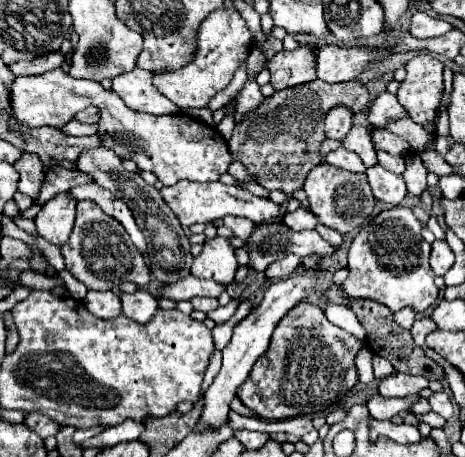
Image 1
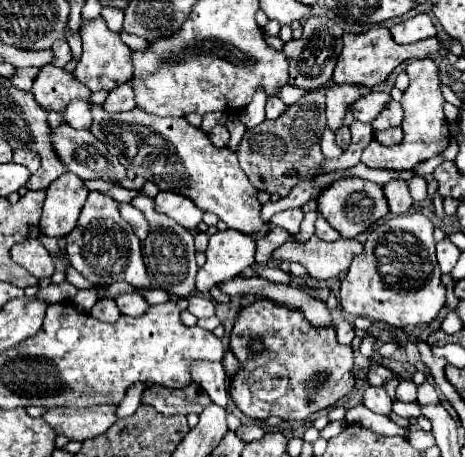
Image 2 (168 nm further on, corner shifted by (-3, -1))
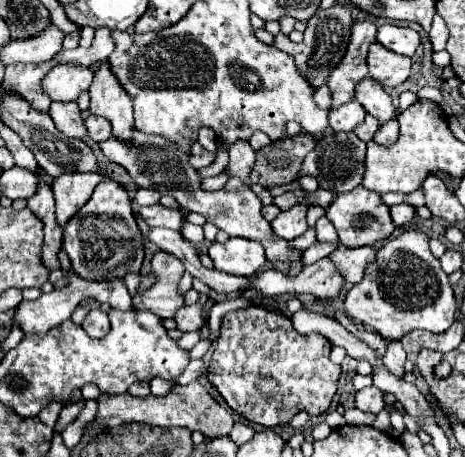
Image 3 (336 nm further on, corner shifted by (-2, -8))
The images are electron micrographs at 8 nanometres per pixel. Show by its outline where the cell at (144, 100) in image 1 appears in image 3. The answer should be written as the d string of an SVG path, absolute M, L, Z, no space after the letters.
M90 116L86 120L86 130L88 130L88 136L94 140L94 142L102 142L102 140L108 140L110 138L110 122L102 116Z

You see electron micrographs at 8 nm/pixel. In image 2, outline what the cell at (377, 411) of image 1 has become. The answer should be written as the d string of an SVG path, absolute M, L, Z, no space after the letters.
M369 387L365 391L365 397L363 397L363 405L367 409L371 409L373 413L379 413L379 415L391 415L391 397L387 395L385 389L381 387Z

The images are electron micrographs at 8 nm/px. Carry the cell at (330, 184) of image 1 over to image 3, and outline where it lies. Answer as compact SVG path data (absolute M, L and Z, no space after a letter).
M362 186L340 194L328 208L326 208L326 216L328 220L336 226L340 244L348 246L348 248L360 248L366 244L374 244L378 240L386 240L392 236L394 232L394 222L390 218L390 208L380 200L378 192L370 192Z

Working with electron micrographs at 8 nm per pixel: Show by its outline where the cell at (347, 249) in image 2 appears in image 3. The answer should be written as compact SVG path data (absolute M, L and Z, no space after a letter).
M338 246L338 250L334 250L330 254L332 262L336 264L336 268L344 274L346 282L356 284L358 280L362 280L366 264L376 260L376 250L372 246L360 246L360 248L346 248L346 246Z

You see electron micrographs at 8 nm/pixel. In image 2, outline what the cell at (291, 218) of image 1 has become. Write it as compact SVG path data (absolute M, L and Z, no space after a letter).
M287 209L287 211L275 213L271 217L271 223L273 225L279 225L279 227L287 229L291 235L297 235L299 233L301 221L303 221L303 211L301 209Z

